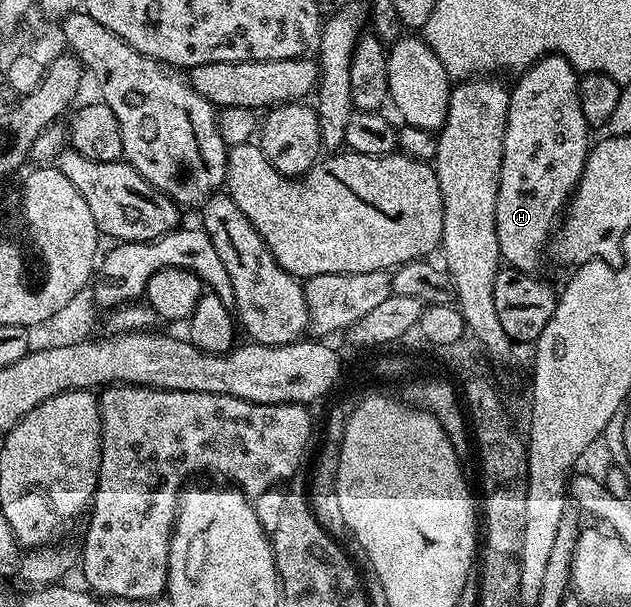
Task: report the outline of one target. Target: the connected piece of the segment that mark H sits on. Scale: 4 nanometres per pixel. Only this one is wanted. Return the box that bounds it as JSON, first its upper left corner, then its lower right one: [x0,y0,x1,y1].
[496,56,590,273]

